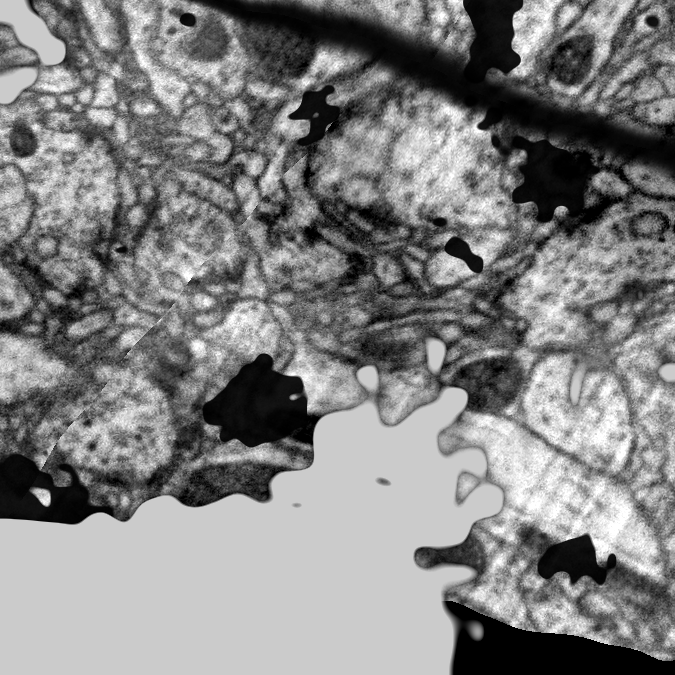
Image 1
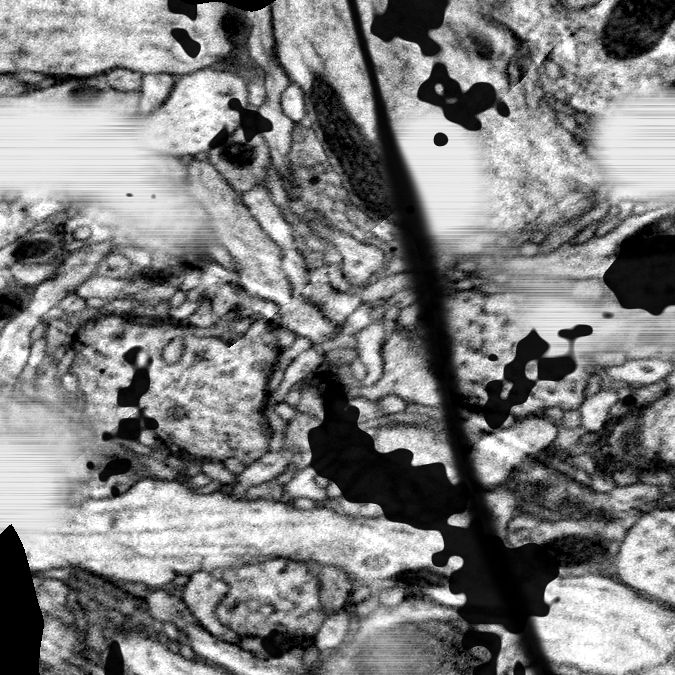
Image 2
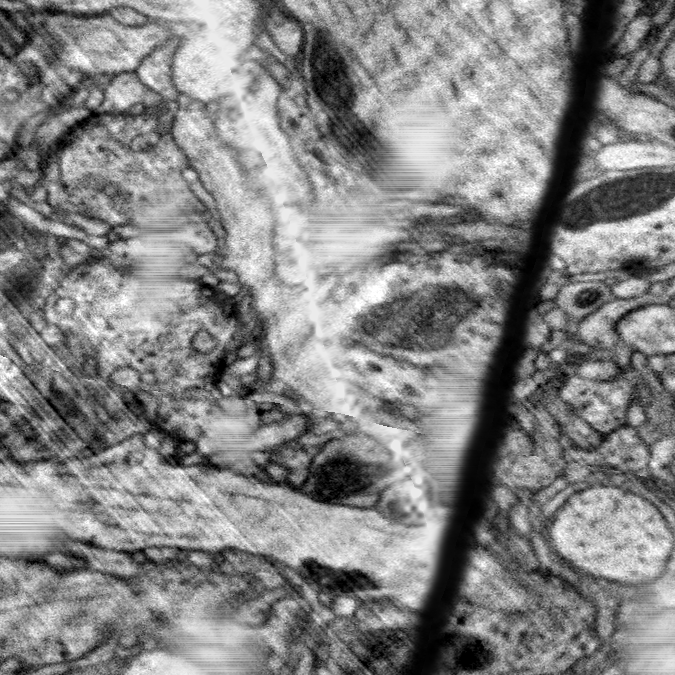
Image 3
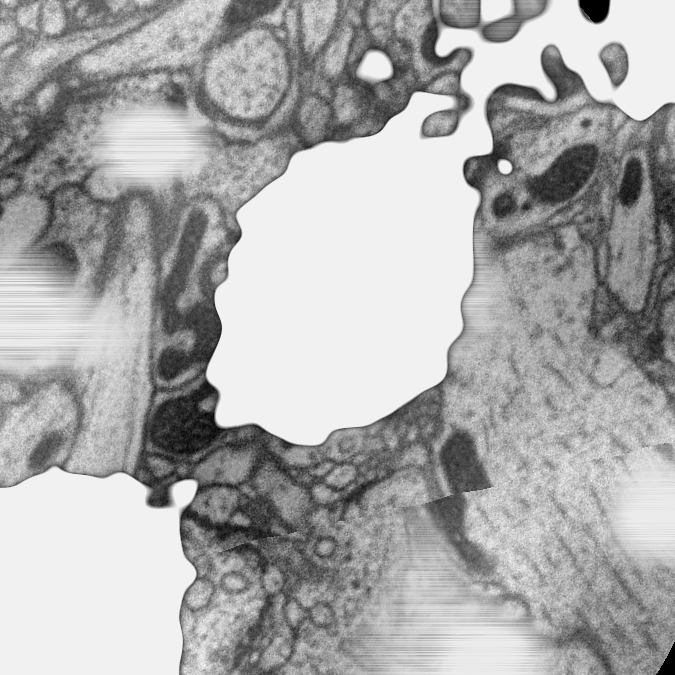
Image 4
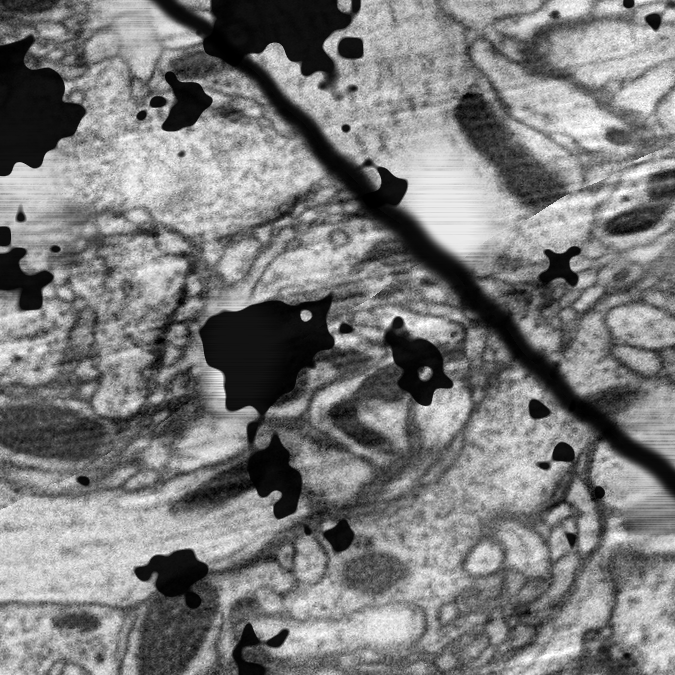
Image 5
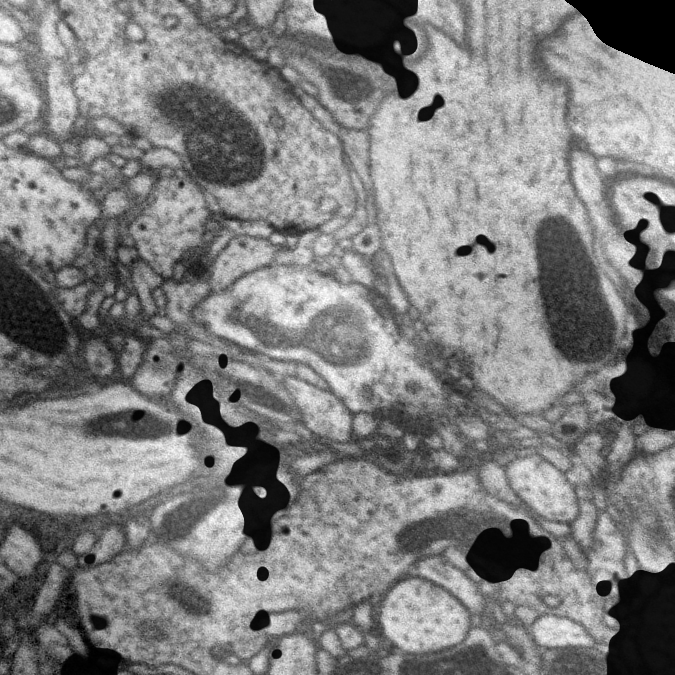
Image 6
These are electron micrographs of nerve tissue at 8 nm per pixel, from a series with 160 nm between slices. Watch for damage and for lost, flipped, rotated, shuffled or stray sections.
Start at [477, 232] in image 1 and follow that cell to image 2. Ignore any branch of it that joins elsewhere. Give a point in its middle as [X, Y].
[488, 462]

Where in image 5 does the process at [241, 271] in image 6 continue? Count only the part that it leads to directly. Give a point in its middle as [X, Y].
[240, 254]

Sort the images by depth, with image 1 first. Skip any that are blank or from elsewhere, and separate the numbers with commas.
1, 2, 3, 4, 5, 6

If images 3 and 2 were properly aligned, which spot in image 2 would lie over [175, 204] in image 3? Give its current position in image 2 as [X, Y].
[186, 256]

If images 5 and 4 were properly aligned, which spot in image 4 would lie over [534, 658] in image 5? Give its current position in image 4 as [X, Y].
[51, 82]

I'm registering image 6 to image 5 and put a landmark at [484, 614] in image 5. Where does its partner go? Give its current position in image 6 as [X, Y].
[236, 670]

